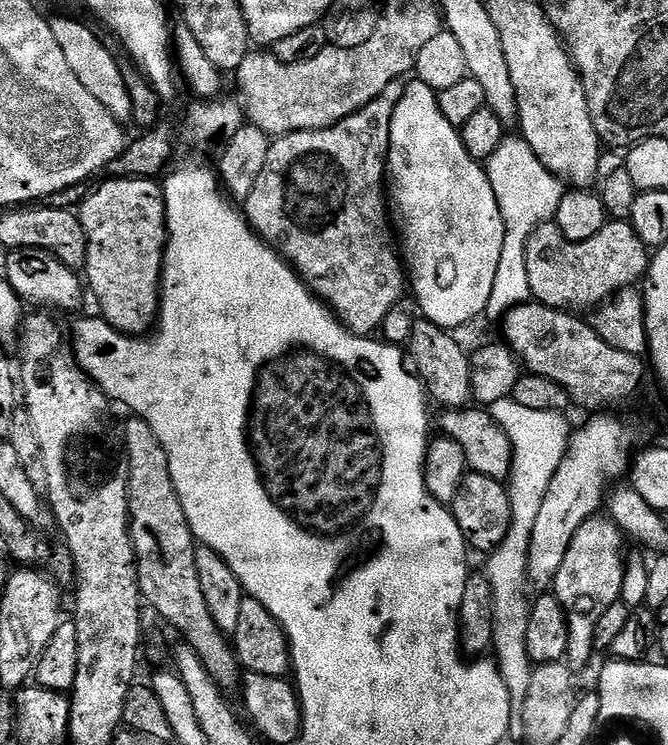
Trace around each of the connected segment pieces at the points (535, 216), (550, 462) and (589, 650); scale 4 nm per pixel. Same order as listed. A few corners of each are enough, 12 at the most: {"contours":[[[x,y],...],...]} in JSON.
{"contours":[[[526,141],[486,161],[504,223],[484,315],[496,323],[531,301],[526,246],[555,221],[565,181]],[[511,398],[490,405],[512,443],[512,525],[487,557],[512,728],[534,667],[526,642],[528,547],[573,425]],[[582,522],[554,594],[568,619],[567,663],[594,657],[594,626],[621,599],[625,537]]]}

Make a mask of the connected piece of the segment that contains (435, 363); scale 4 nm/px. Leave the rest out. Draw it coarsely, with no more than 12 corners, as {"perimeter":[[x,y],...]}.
{"perimeter":[[418,318],[406,345],[441,409],[472,400],[469,353]]}

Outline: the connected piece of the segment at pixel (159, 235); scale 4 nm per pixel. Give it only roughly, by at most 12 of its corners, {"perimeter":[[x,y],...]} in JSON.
{"perimeter":[[108,178],[78,208],[99,315],[144,334],[168,241],[155,179]]}

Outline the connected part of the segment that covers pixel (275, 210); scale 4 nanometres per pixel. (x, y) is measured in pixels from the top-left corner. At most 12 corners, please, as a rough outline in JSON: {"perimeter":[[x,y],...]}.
{"perimeter":[[395,80],[273,139],[242,204],[355,336],[406,292]]}

